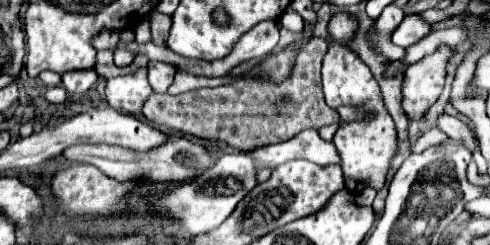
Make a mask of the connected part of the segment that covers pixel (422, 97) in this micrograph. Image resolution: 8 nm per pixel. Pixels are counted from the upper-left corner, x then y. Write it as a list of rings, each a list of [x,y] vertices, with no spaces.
[[[442,43],[434,53],[422,57],[406,69],[402,85],[402,107],[408,117],[420,119],[424,111],[440,97],[446,83],[446,65],[456,49]]]

